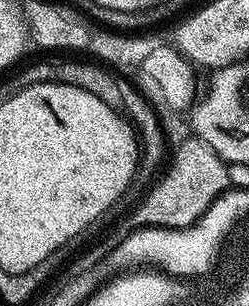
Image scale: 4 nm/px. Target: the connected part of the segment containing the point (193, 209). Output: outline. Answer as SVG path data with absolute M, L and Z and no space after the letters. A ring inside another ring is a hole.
M190 136L188 140L182 140L172 150L171 160L168 162L169 170L167 170L167 165L164 172L152 182L153 190L142 199L141 206L130 217L123 218L98 245L91 246L82 257L77 257L70 263L69 271L67 271L69 277L78 277L83 275L83 271L91 271L138 227L186 229L188 225L194 225L208 210L205 205L205 191L224 193L230 188L227 162L218 153L211 151L211 147L207 147L207 143L203 143L199 138ZM172 157L173 162L171 162Z

